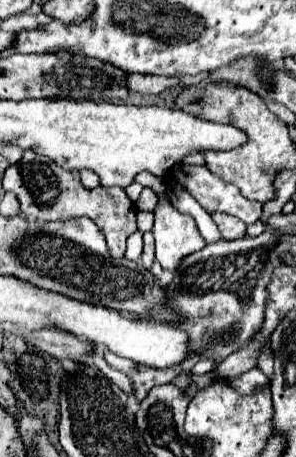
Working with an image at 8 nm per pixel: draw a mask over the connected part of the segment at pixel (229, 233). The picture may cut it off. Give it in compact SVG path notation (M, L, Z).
M212 212L210 216L226 240L238 240L238 238L246 236L246 224L240 222L236 216L220 214L220 212Z

